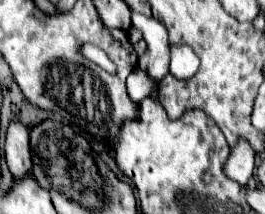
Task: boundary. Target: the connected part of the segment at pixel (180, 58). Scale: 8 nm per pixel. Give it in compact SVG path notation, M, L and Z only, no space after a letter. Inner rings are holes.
M170 45L170 73L176 77L176 79L182 79L182 81L188 81L192 79L198 69L200 69L200 59L196 57L196 53L186 47L186 45Z

